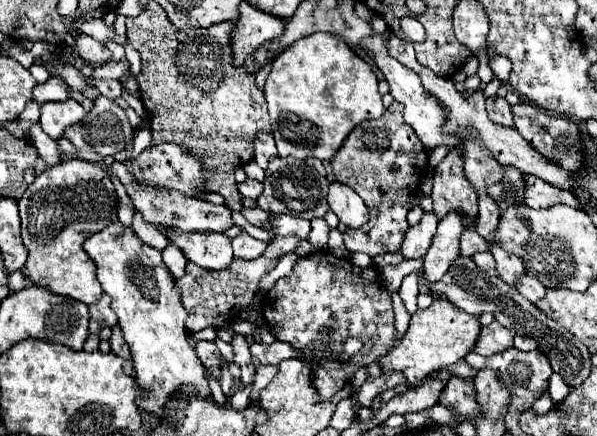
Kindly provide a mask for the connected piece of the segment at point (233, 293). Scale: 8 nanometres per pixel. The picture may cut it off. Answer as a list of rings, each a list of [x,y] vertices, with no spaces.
[[[295,237],[275,239],[273,243],[269,243],[269,247],[261,253],[259,259],[251,259],[251,261],[233,259],[231,265],[227,269],[221,269],[221,271],[209,271],[209,269],[195,265],[195,263],[187,263],[185,275],[181,279],[177,279],[177,285],[181,289],[183,307],[189,313],[187,329],[201,331],[205,327],[221,329],[221,327],[231,325],[231,319],[235,319],[239,313],[243,313],[247,309],[247,305],[251,303],[253,293],[257,293],[257,289],[259,289],[261,275],[271,271],[277,265],[277,261],[283,257],[283,253],[293,251],[297,245],[299,245],[299,239],[295,239]]]

